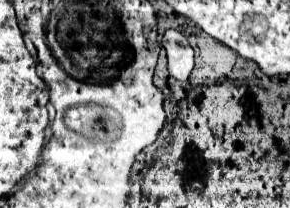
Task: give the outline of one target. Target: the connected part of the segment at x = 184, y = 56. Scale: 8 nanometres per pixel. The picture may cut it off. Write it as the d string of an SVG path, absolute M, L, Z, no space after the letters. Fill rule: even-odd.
M169 29L169 31L165 31L161 45L167 51L169 73L179 81L187 81L195 67L193 47L189 45L187 37L175 29Z

